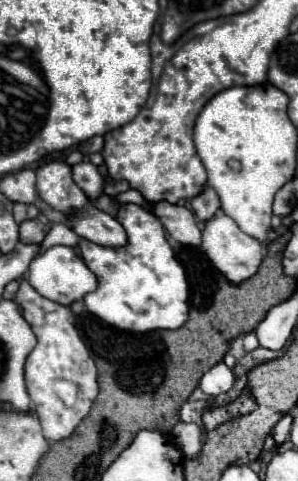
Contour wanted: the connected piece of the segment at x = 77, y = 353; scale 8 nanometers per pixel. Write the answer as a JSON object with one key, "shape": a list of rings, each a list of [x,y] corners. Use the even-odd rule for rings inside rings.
{"shape":[[[26,277],[20,281],[16,293],[16,305],[22,317],[32,327],[38,343],[26,359],[24,379],[32,405],[40,417],[44,437],[50,441],[62,441],[74,433],[78,423],[90,413],[94,399],[98,397],[98,371],[90,357],[76,319],[68,307],[38,295]]]}

